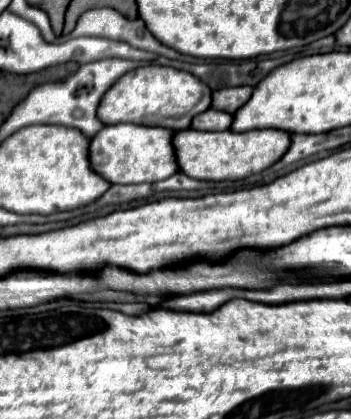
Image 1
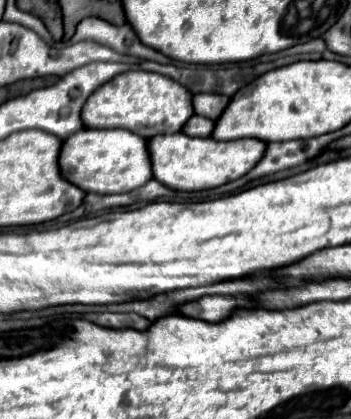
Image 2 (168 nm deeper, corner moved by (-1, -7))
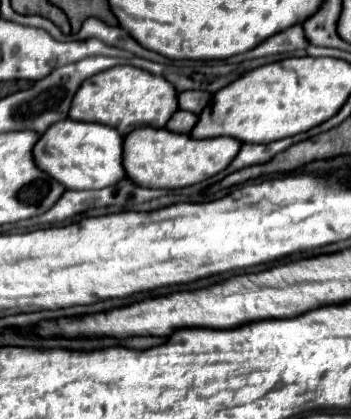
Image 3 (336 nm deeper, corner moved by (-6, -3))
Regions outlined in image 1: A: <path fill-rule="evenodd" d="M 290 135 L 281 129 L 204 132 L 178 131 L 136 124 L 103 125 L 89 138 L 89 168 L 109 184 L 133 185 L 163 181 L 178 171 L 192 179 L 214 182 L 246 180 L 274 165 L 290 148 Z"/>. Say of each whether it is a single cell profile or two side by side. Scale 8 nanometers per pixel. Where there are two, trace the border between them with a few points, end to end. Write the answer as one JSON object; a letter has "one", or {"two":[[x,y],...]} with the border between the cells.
{"A":{"two":[[175,132],[171,137],[171,146],[179,170]]}}

